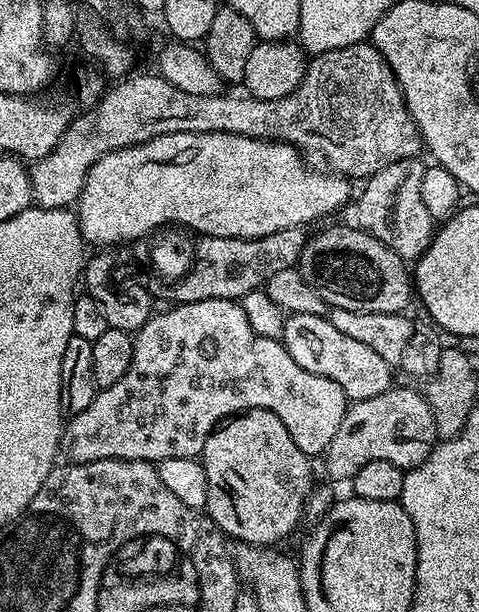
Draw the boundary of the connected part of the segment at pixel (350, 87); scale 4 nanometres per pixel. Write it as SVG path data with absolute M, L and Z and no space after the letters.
M372 43L352 44L312 57L303 82L291 94L268 100L225 90L220 96L187 94L158 74L126 75L96 104L74 115L69 129L42 160L29 168L33 204L38 208L76 205L87 174L99 158L163 134L222 132L256 140L279 140L297 149L312 167L364 181L383 166L422 155L421 131L415 126L391 66Z

